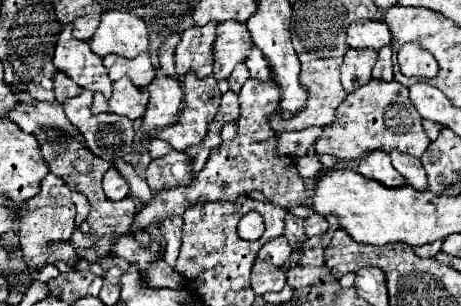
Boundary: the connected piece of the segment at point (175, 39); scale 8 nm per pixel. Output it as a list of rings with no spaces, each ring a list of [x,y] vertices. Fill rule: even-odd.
[[[171,35],[159,47],[159,63],[161,63],[161,69],[165,73],[169,73],[171,77],[175,77],[175,79],[181,79],[181,77],[175,75],[175,69],[173,69],[173,55],[175,55],[173,51],[175,51],[175,45],[179,43],[179,39],[181,39],[181,35]]]

